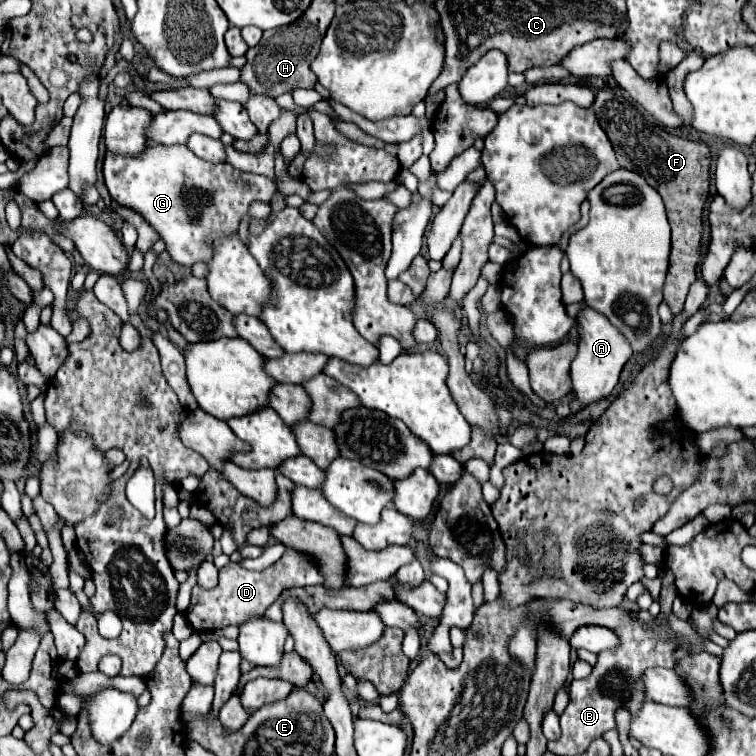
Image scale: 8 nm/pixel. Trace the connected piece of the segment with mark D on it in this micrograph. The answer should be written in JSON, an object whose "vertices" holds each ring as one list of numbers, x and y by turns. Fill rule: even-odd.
{"vertices":[[286,547,286,553,268,569,264,571,248,571,244,567,232,567,228,563,224,569,220,569,220,581,214,589,192,589,192,601,186,611,186,621,194,631,218,631,228,625,240,625,244,619,252,619,252,615,264,615,264,611,278,599,278,595,284,589,290,587,306,587,306,585,322,585,324,579,318,573,316,563,294,551,292,547]]}

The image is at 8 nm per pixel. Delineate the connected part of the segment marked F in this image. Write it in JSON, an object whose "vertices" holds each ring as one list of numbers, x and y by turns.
{"vertices":[[600,89,592,109,598,115,600,127,606,131,620,167,642,175,664,199,668,221,672,225,672,253,670,269,664,285,664,301,672,315,678,315,684,307,688,287,696,279,696,265,702,251,702,215,710,193,710,165,712,153,708,145,688,141,678,135,670,135,664,127,646,121,646,117,630,101,618,99,612,91]]}

